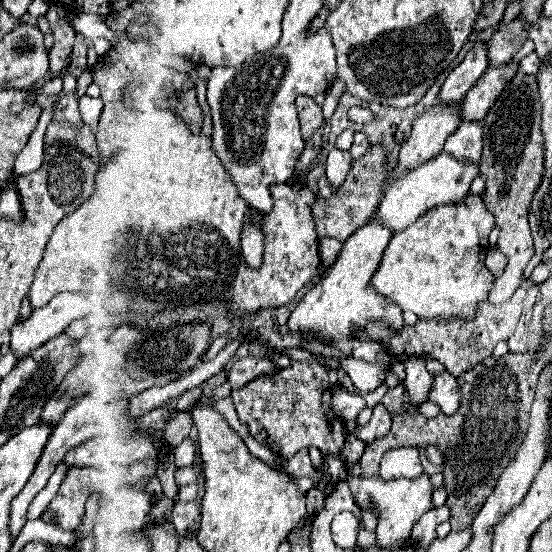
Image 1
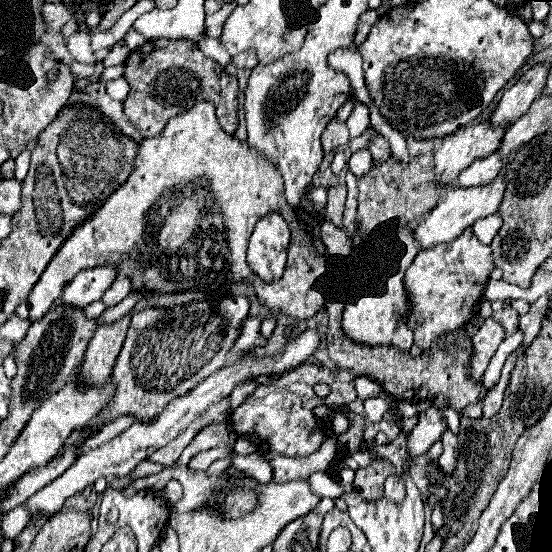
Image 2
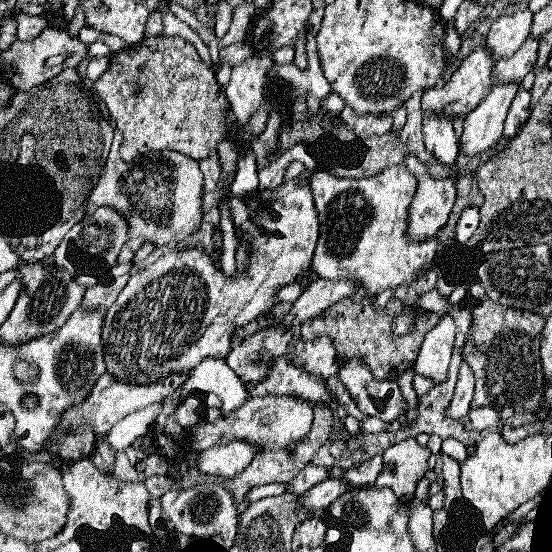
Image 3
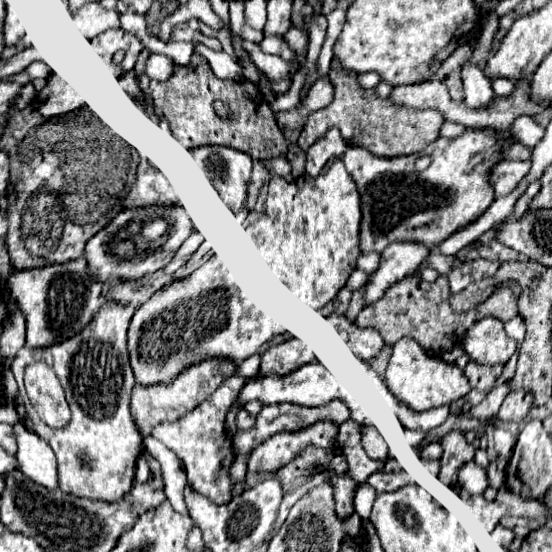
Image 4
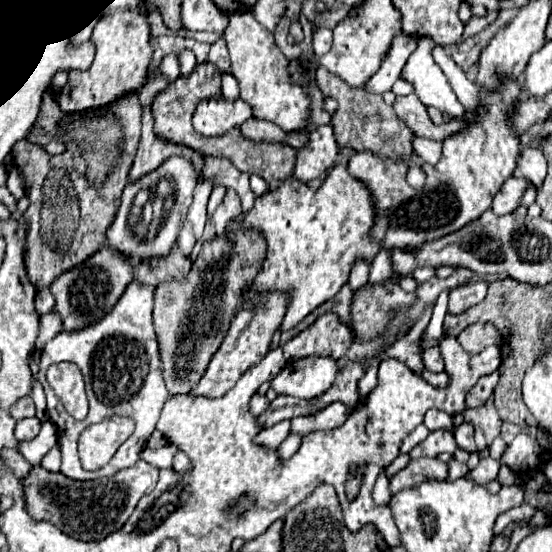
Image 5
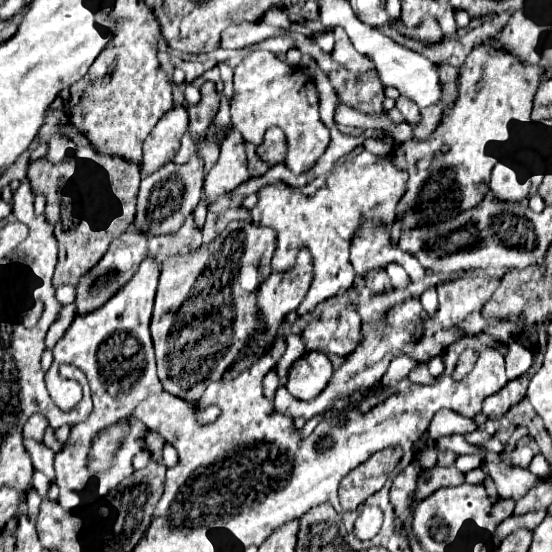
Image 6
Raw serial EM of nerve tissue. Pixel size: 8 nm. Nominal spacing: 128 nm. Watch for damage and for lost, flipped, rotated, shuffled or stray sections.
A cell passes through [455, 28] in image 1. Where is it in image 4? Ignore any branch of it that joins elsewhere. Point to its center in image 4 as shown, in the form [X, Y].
[398, 25]

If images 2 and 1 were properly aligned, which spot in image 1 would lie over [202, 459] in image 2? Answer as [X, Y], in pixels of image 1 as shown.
[216, 453]

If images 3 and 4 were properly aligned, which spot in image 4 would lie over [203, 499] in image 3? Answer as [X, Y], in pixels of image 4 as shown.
[241, 513]

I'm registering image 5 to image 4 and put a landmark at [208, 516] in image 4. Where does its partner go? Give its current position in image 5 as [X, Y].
[208, 489]

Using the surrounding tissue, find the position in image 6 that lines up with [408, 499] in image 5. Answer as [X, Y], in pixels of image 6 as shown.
[409, 503]

